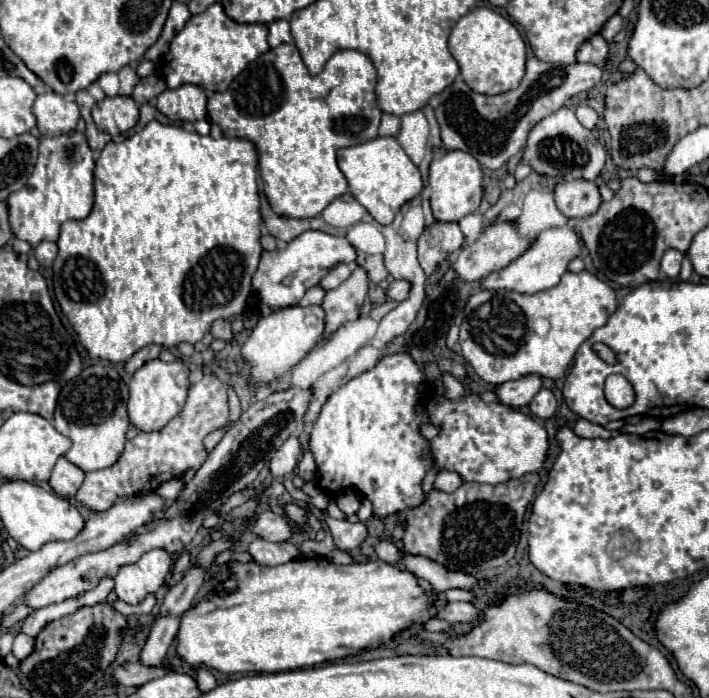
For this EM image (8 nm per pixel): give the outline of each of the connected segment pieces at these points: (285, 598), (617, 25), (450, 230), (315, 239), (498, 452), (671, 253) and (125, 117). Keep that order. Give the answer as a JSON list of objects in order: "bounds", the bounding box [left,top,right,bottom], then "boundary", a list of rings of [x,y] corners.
[{"bounds":[177,557,447,673],"boundary":[[[313,557],[303,561],[293,559],[291,563],[275,567],[265,567],[255,561],[235,561],[227,571],[217,575],[217,581],[223,581],[231,573],[239,579],[239,591],[231,595],[209,595],[197,607],[185,611],[181,619],[177,651],[191,665],[207,665],[223,673],[279,673],[287,669],[315,667],[323,661],[337,659],[335,651],[339,647],[353,651],[377,649],[381,643],[389,643],[397,633],[437,617],[447,605],[443,593],[425,591],[413,573],[371,559],[335,565],[323,557]]]},{"bounds":[601,15,623,43],"boundary":[[[613,15],[613,17],[605,23],[605,27],[601,29],[603,39],[605,39],[607,43],[611,43],[611,41],[613,41],[613,37],[621,31],[621,27],[623,27],[623,17],[621,17],[621,15]]]},{"bounds":[417,221,463,277],"boundary":[[[437,221],[431,227],[427,227],[417,241],[419,263],[425,275],[429,277],[441,261],[445,261],[453,251],[461,247],[461,243],[463,243],[463,233],[457,223]]]},{"bounds":[249,231,357,307],"boundary":[[[305,231],[303,235],[295,237],[283,251],[279,249],[263,251],[259,269],[253,275],[253,289],[257,293],[249,301],[251,303],[261,301],[271,307],[295,305],[303,297],[305,289],[319,283],[319,273],[323,273],[325,269],[329,271],[339,263],[355,263],[355,261],[357,261],[357,253],[345,237],[329,235],[323,231]]]},{"bounds":[429,393,549,483],"boundary":[[[477,393],[449,401],[445,397],[429,403],[433,425],[441,425],[441,433],[431,439],[433,463],[447,471],[457,471],[463,481],[505,483],[525,473],[543,469],[549,439],[547,431],[533,417],[501,405],[499,401],[483,403]]]},{"bounds":[661,249,683,279],"boundary":[[[667,249],[663,259],[661,259],[661,273],[669,279],[677,279],[681,273],[681,261],[683,261],[683,253],[675,251],[675,249]]]},{"bounds":[93,97,139,135],"boundary":[[[105,97],[93,107],[93,121],[99,131],[119,135],[131,129],[139,119],[137,103],[131,97]]]}]

